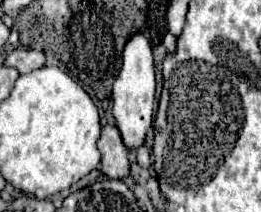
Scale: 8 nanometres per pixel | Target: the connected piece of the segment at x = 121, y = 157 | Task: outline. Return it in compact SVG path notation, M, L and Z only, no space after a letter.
M107 124L101 130L97 142L101 152L101 172L109 178L125 178L129 174L129 150L123 144L123 138L115 124Z

